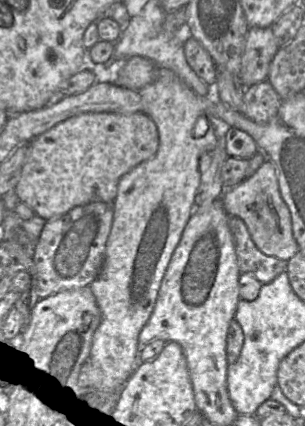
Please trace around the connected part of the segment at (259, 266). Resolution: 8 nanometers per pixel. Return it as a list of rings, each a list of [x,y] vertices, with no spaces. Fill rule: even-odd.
[[[229,216],[228,225],[234,238],[241,273],[251,273],[262,284],[267,284],[282,272],[286,272],[287,261],[262,253],[241,218]]]

